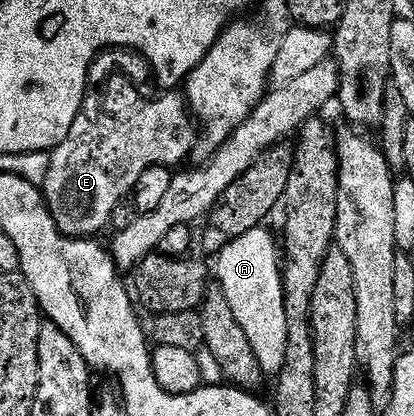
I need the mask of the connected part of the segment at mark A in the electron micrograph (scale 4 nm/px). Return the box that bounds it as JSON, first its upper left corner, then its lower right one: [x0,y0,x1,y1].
[214,227,289,375]

